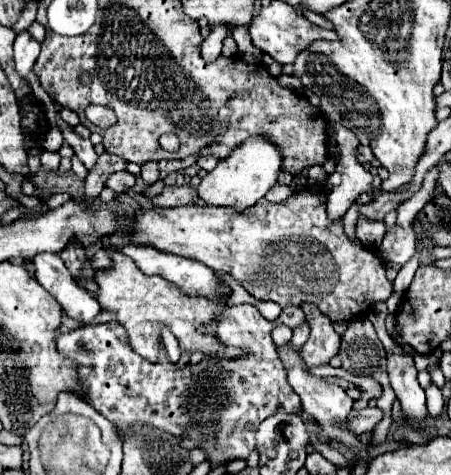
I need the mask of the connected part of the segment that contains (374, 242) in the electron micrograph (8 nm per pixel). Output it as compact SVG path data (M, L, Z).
M358 219L356 225L356 235L362 241L362 245L370 247L370 249L378 249L378 245L382 245L386 227L384 221L366 221L366 219Z

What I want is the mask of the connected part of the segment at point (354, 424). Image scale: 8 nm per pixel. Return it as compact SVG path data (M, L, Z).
M366 407L360 411L352 409L350 417L348 417L348 429L354 435L358 433L358 437L360 437L364 433L374 431L374 427L380 423L380 419L382 419L382 411L378 407Z

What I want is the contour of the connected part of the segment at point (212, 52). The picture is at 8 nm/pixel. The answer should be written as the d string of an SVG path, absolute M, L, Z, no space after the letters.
M218 25L210 29L210 35L204 39L202 43L202 57L204 61L214 61L220 57L220 49L222 49L222 41L228 35L226 25Z

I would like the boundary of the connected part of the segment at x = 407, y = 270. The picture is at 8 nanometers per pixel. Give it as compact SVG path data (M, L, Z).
M416 253L402 269L400 269L400 273L398 273L398 277L396 277L396 281L394 281L394 289L398 291L398 293L404 293L406 289L408 289L408 285L410 285L410 281L412 281L412 277L414 277L414 273L416 273L416 269L418 269L418 259L420 259L420 255Z

